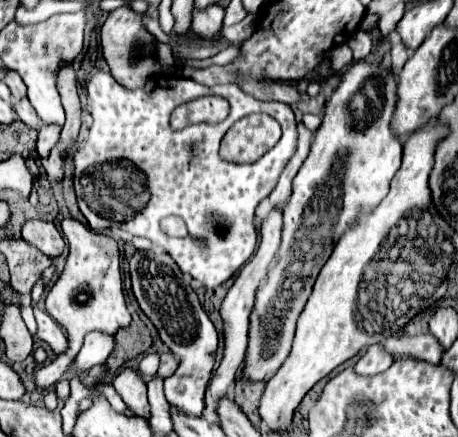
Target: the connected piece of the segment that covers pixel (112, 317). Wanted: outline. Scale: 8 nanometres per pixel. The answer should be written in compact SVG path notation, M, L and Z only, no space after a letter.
M72 217L62 219L60 227L64 231L64 237L70 243L70 251L68 251L62 273L58 275L54 287L46 295L46 311L54 321L58 321L66 329L70 347L64 355L58 355L54 359L54 363L36 371L34 381L40 389L52 387L56 381L60 381L64 377L66 367L80 351L84 335L88 331L100 329L104 333L114 335L118 329L130 325L130 313L126 309L126 301L124 301L124 293L122 293L118 243L112 237L90 231L88 227L84 227L80 221L76 221Z

